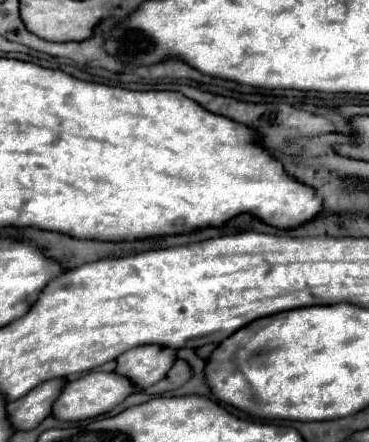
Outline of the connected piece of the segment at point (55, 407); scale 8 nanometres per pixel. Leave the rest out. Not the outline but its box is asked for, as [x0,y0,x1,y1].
[52,371,136,421]

